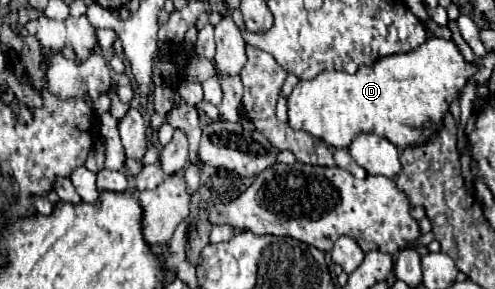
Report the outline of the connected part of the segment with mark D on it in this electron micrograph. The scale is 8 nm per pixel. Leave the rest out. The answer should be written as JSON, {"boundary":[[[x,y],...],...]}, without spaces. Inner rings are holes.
{"boundary":[[[430,37],[424,45],[408,53],[380,57],[380,61],[362,65],[352,75],[346,71],[322,71],[310,81],[298,81],[288,95],[288,125],[296,131],[306,131],[312,137],[318,137],[332,147],[348,147],[360,133],[376,133],[392,141],[398,149],[426,145],[442,129],[450,103],[458,99],[476,71],[476,63],[468,63],[452,39]]]}

